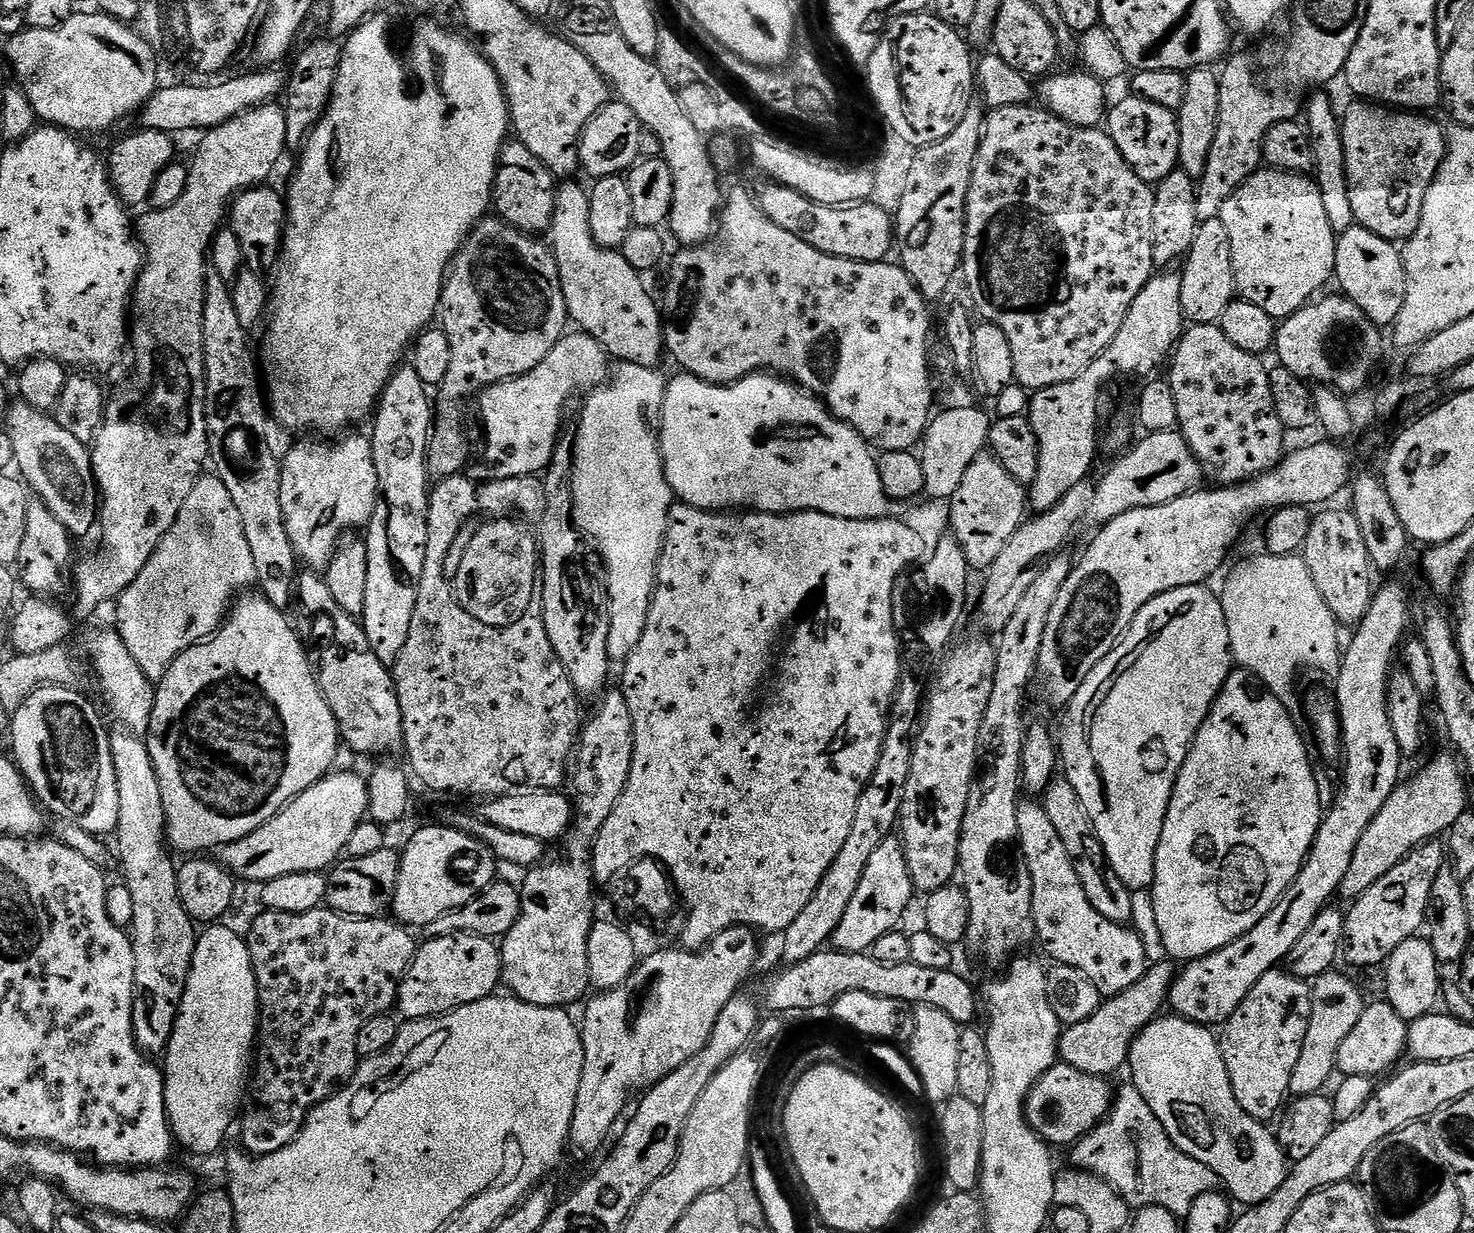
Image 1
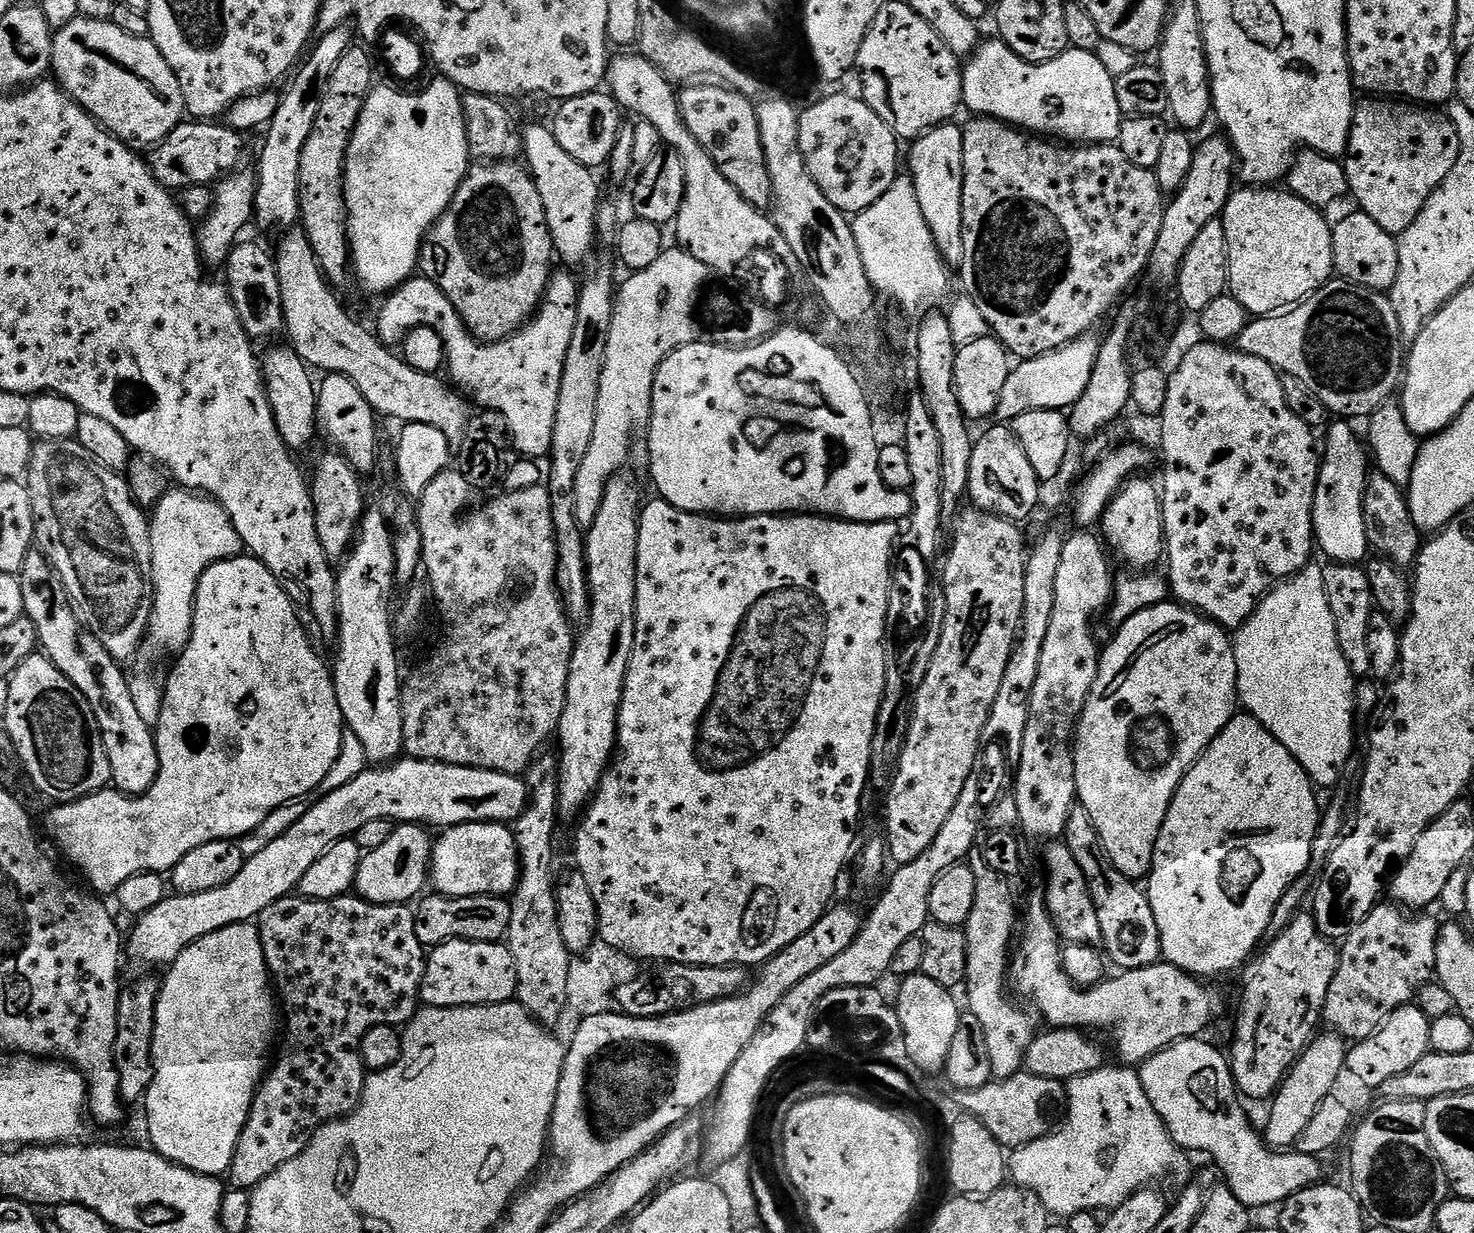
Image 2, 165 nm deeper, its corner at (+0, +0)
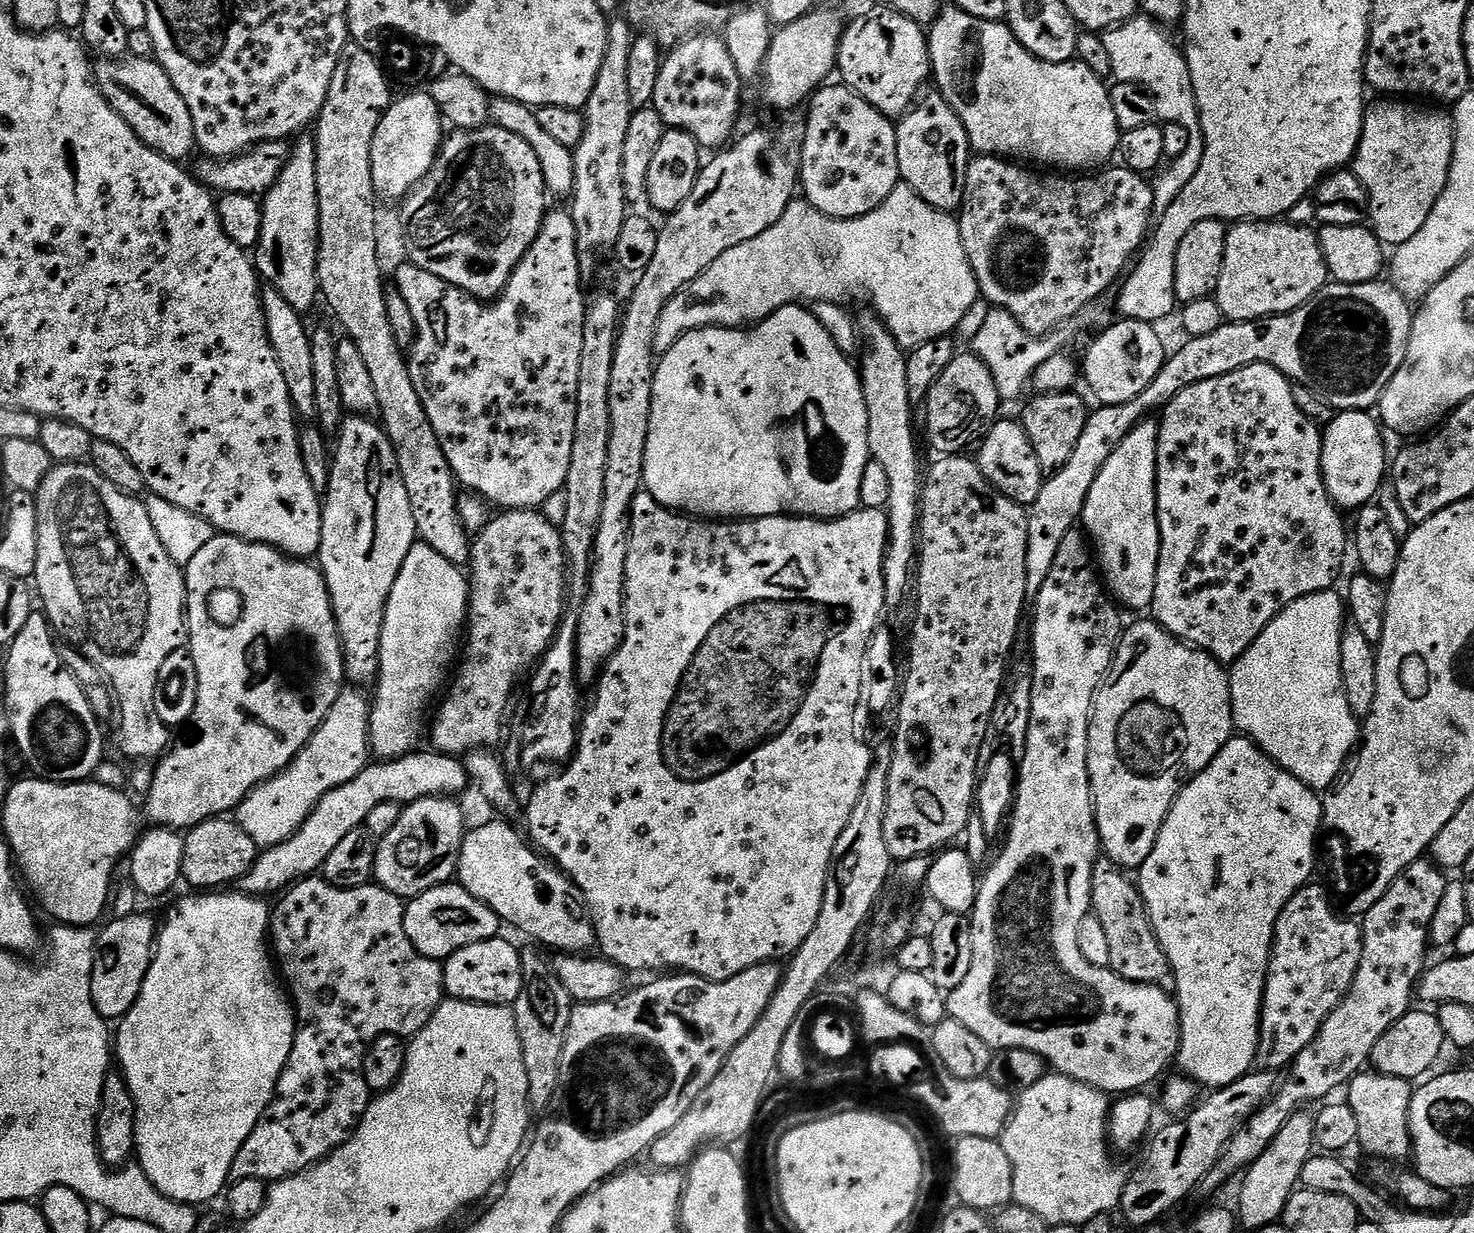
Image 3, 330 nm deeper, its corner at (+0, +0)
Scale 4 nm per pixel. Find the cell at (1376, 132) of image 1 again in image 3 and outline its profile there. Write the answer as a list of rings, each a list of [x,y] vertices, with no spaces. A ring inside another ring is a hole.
[[[1376,98],[1376,101],[1369,103],[1364,110],[1364,121],[1362,122],[1362,134],[1360,141],[1356,147],[1356,155],[1353,156],[1350,165],[1351,172],[1358,178],[1358,182],[1362,182],[1362,186],[1368,195],[1368,220],[1372,233],[1379,238],[1381,245],[1395,246],[1402,242],[1410,242],[1410,238],[1414,238],[1414,234],[1418,234],[1418,230],[1422,230],[1422,226],[1426,222],[1426,218],[1430,218],[1430,210],[1434,210],[1434,202],[1438,202],[1438,198],[1442,194],[1442,190],[1446,190],[1446,182],[1450,174],[1450,166],[1452,165],[1452,155],[1454,154],[1454,130],[1452,129],[1452,117],[1447,111],[1439,112],[1439,107],[1424,106],[1428,108],[1419,108],[1419,103],[1405,102],[1400,98]]]

